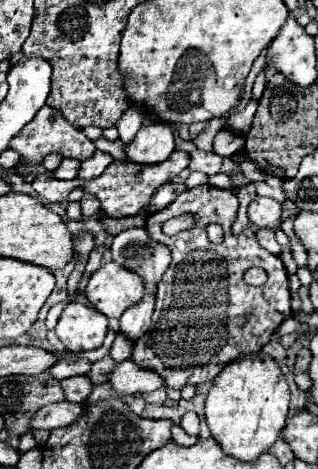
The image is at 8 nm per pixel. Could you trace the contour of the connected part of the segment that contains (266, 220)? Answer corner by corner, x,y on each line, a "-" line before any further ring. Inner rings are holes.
254,198
248,206
248,218
256,228
278,230
282,224
282,204
274,198

